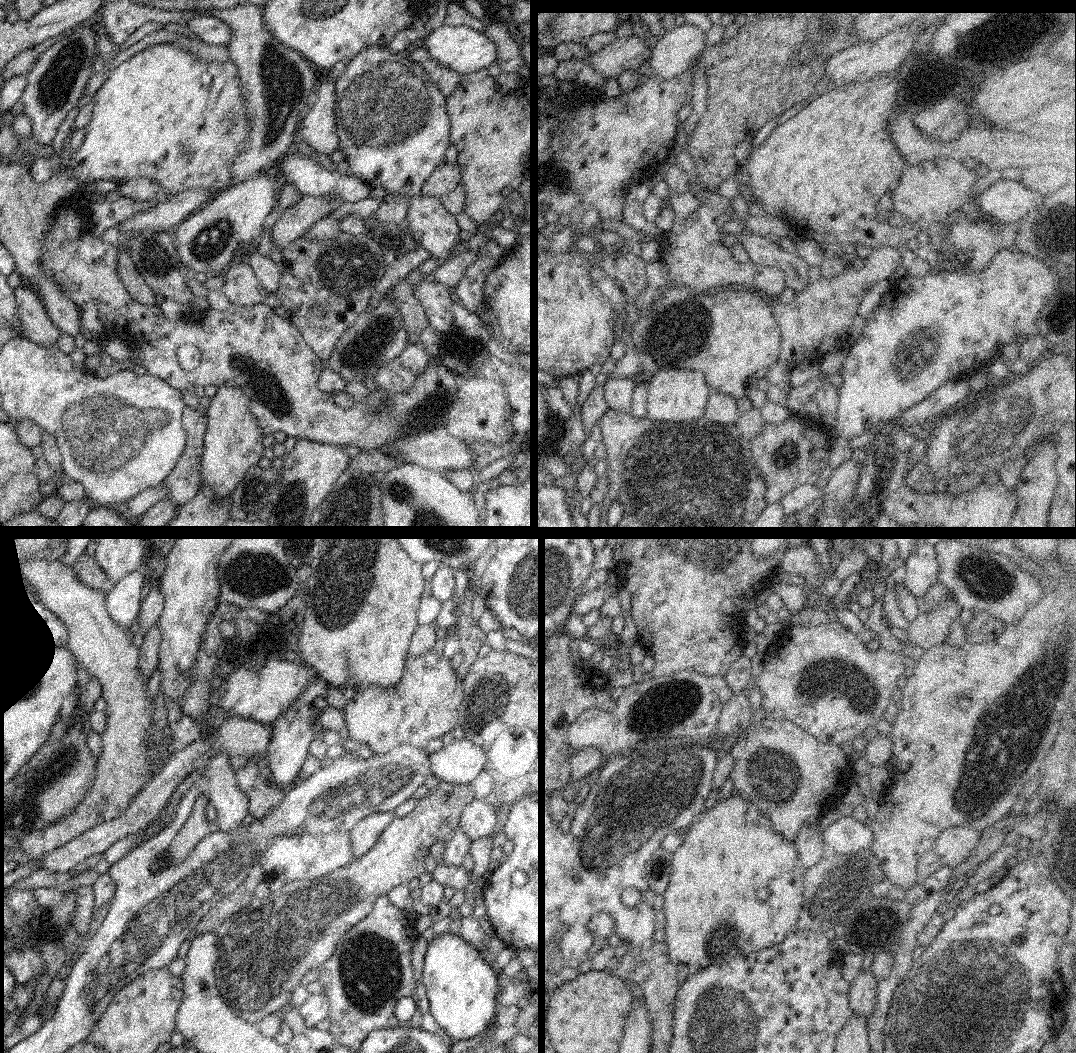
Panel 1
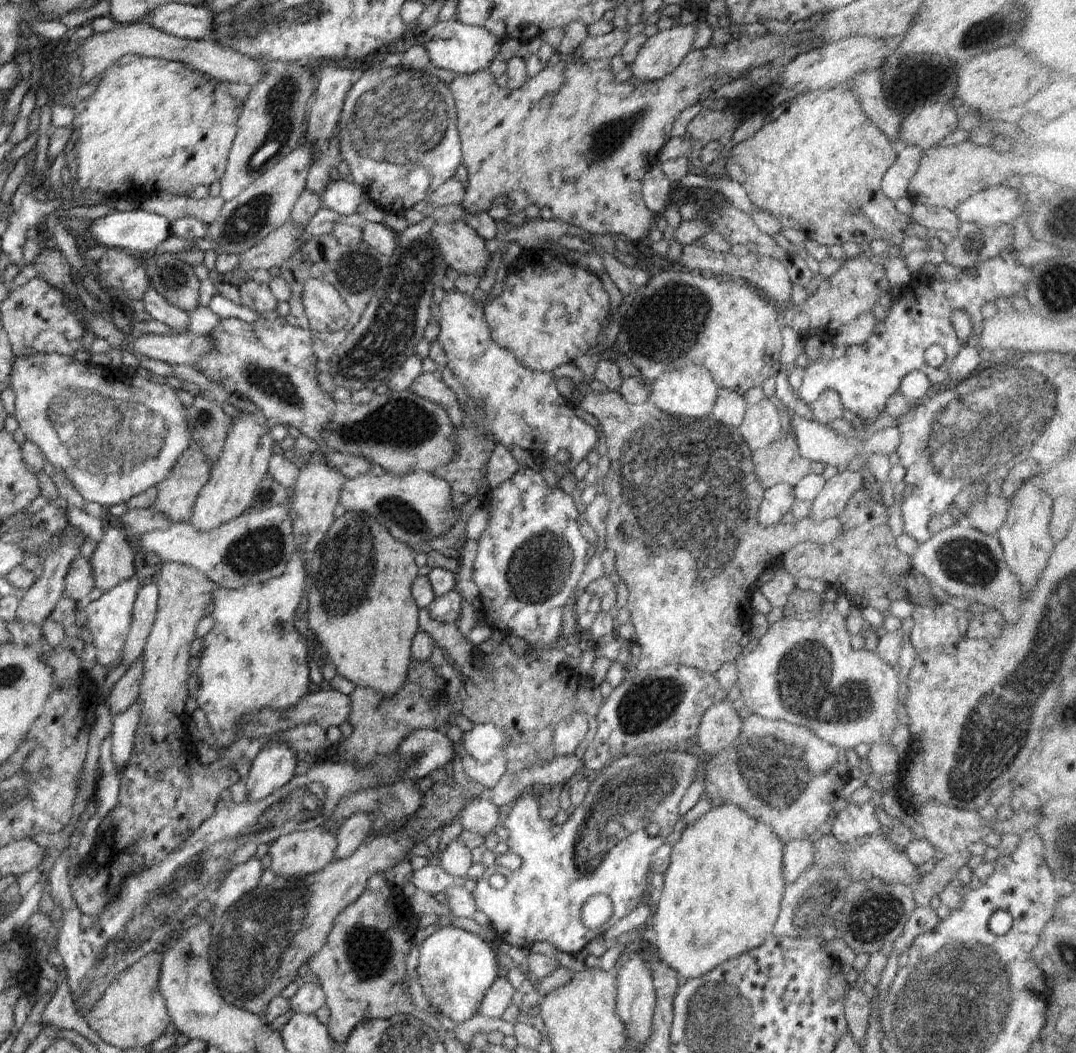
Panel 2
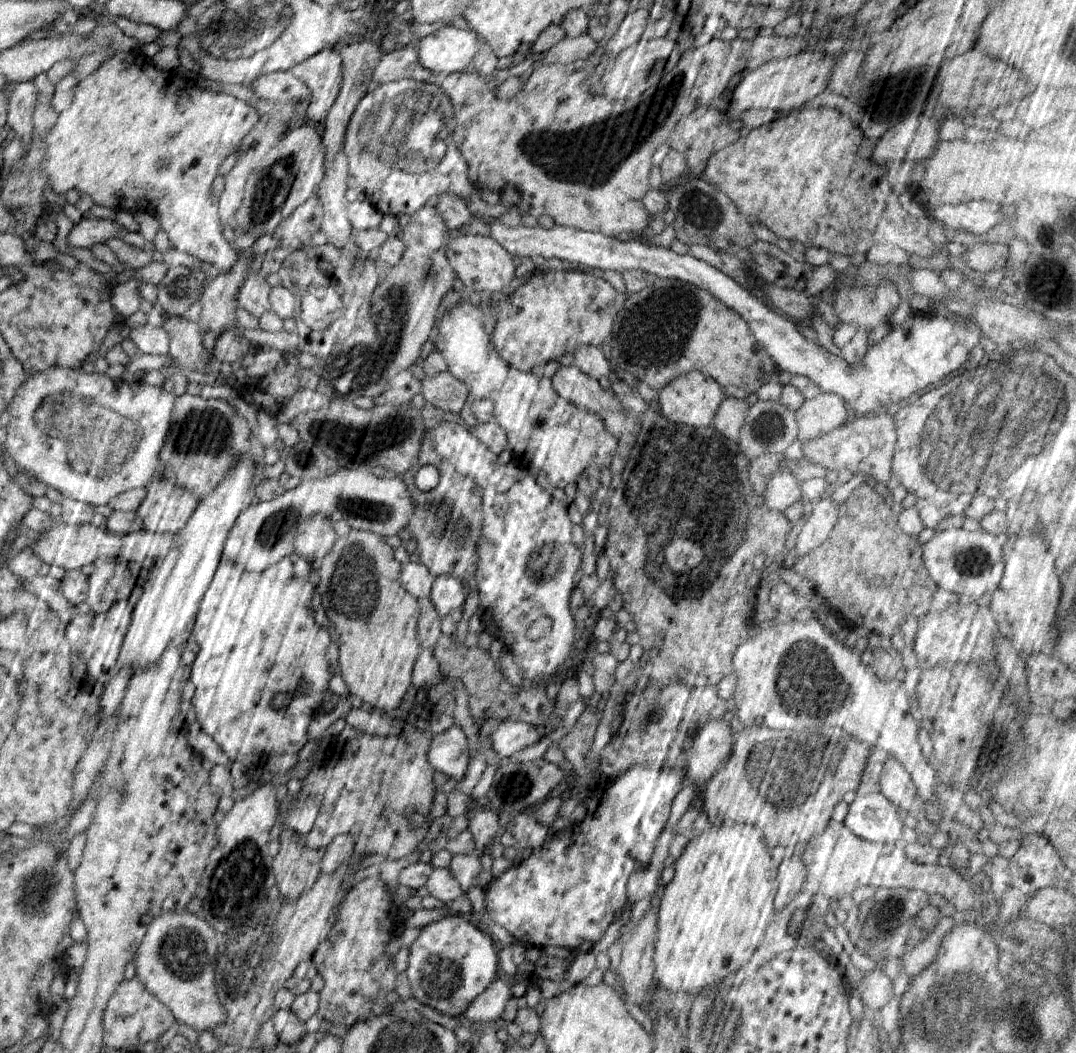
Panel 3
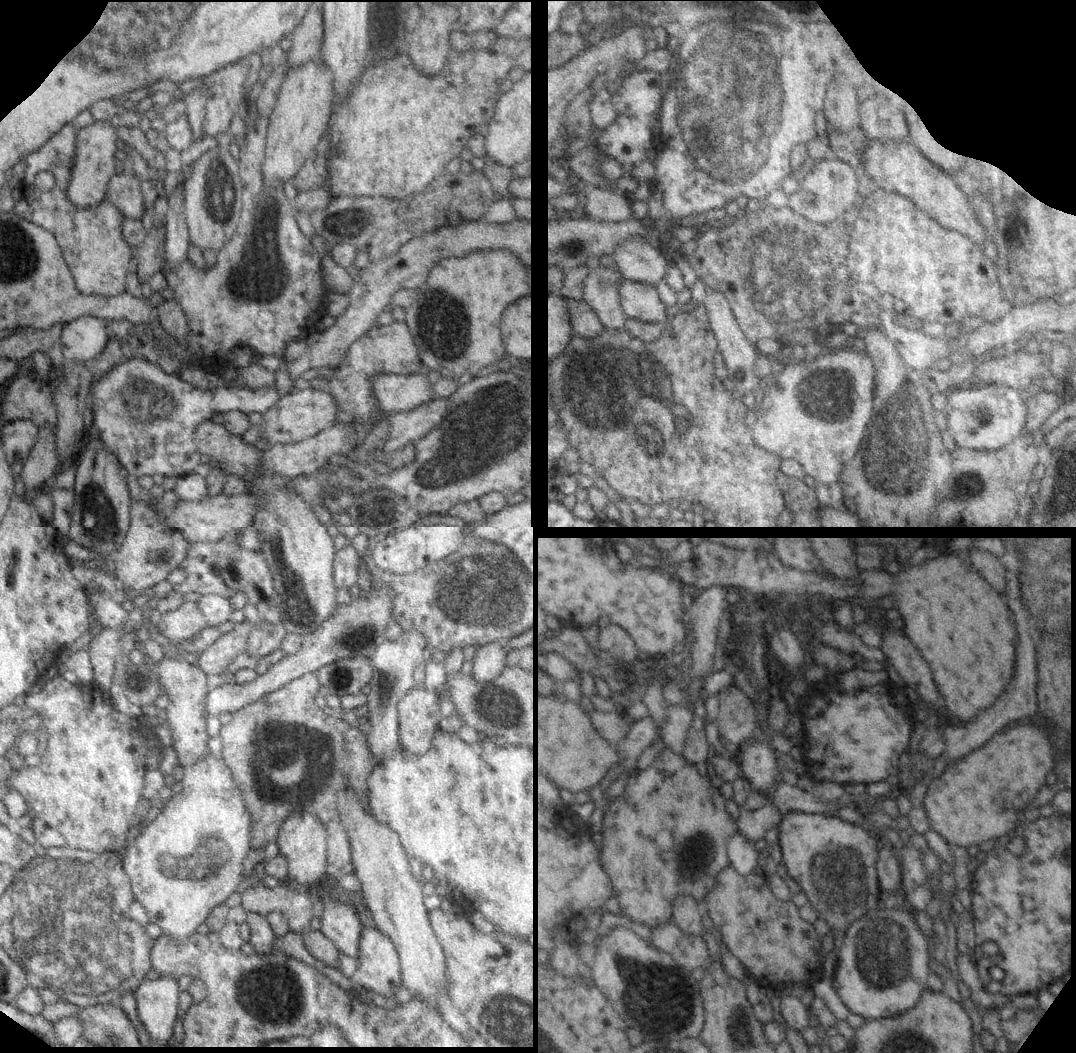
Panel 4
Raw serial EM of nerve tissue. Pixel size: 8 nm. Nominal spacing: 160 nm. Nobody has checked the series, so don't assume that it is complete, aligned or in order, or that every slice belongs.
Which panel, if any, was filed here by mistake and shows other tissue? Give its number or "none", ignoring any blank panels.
none

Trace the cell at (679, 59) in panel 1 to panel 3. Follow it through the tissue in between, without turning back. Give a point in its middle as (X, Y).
(644, 64)

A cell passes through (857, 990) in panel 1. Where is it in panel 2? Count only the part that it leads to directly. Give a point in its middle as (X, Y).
(858, 1010)

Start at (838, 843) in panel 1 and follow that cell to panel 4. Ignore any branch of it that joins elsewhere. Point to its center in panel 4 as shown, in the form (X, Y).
(982, 418)

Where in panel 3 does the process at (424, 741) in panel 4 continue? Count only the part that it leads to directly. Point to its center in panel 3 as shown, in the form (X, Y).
(316, 537)

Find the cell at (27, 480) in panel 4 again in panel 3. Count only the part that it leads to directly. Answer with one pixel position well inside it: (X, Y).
(281, 87)

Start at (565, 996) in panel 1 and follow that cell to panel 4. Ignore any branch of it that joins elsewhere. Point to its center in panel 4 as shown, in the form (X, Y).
(980, 797)

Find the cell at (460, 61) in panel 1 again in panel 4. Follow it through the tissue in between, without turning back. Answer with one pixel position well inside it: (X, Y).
(84, 340)

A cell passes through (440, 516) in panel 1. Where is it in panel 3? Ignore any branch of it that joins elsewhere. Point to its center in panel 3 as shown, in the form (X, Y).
(267, 531)

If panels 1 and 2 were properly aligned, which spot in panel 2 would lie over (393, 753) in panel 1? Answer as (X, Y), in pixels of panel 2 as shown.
(389, 741)

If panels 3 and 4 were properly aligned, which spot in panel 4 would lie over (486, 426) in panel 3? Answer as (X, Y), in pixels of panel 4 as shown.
(419, 512)

